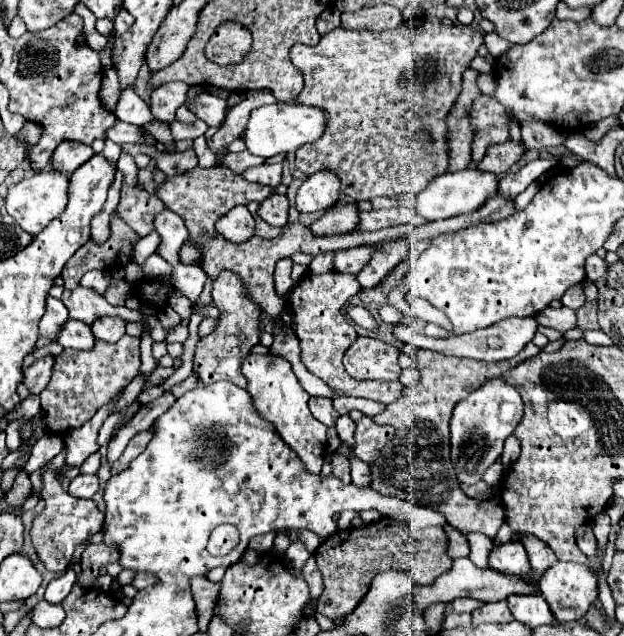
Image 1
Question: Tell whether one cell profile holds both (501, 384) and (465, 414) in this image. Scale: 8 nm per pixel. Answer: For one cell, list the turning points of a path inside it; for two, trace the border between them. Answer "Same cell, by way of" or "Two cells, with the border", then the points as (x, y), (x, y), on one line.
Same cell, by way of (468, 414)

